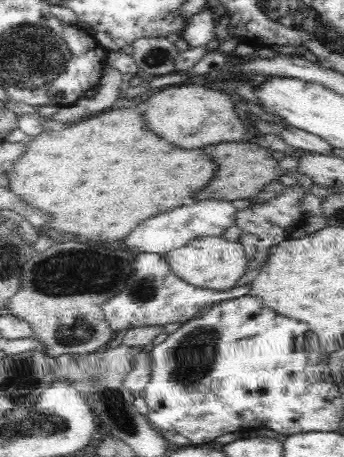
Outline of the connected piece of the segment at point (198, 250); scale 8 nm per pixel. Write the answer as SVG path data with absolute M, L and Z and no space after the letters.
M204 236L170 250L164 257L171 271L188 284L196 288L227 291L236 287L237 280L248 272L244 252L238 242L230 242L223 236Z

